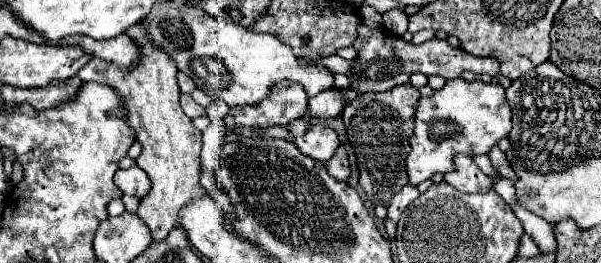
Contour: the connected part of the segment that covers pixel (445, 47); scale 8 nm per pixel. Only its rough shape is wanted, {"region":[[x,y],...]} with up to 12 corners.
{"region":[[359,26],[351,84],[379,92],[411,74],[499,76],[475,58],[447,40],[407,44],[385,28]]}

